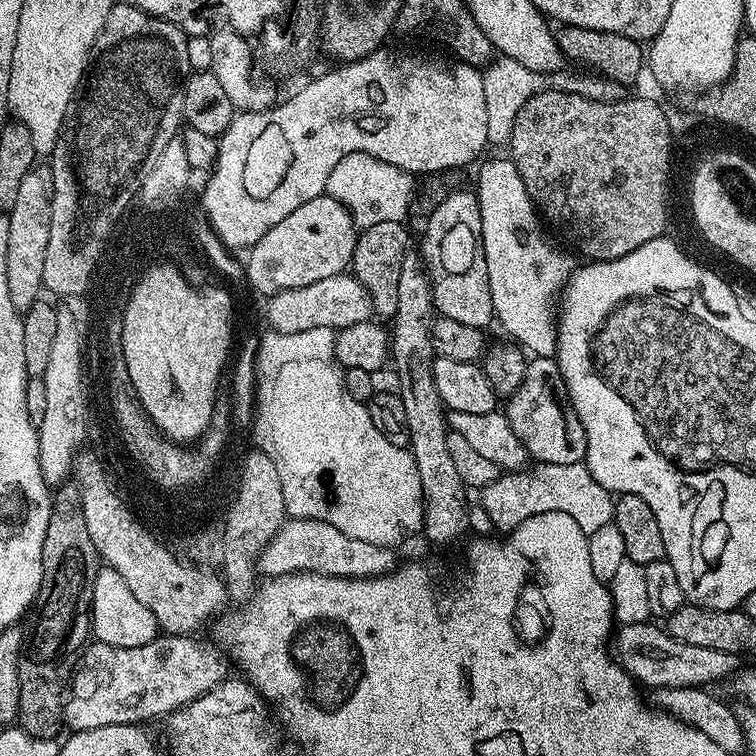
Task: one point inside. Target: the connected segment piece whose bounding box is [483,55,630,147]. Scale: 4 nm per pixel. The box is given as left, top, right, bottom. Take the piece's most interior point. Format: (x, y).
(508, 85)

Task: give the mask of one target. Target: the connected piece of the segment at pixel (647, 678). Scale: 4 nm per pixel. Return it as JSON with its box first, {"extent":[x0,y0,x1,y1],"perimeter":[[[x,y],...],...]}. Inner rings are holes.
{"extent":[614,622,741,690],"perimeter":[[[647,622],[620,624],[614,632],[614,655],[636,681],[648,690],[658,688],[708,688],[719,680],[727,681],[741,671],[741,657],[734,652],[706,646],[690,646],[671,636],[663,627]]]}

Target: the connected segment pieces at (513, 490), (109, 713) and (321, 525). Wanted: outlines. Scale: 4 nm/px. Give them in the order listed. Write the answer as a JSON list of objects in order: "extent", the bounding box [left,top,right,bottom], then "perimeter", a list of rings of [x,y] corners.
[{"extent":[480,461,614,534],"perimeter":[[[583,461],[578,463],[535,463],[531,468],[509,471],[497,476],[480,490],[480,503],[490,515],[493,527],[507,534],[518,525],[542,513],[570,514],[582,530],[589,534],[611,523],[614,498],[600,483],[594,481]]]},{"extent":[63,634,229,732],"perimeter":[[[162,634],[138,647],[116,647],[100,641],[91,641],[81,653],[79,664],[70,678],[64,703],[63,721],[71,731],[85,732],[99,726],[142,724],[161,716],[167,717],[198,697],[214,690],[229,675],[229,661],[215,643],[194,640],[192,636]]]},{"extent":[256,518,397,580],"perimeter":[[[288,518],[256,559],[256,568],[264,578],[284,576],[287,572],[317,572],[320,576],[361,580],[371,576],[387,576],[397,567],[396,554],[393,549],[370,546],[370,542],[350,538],[350,534],[342,534],[342,530],[330,526],[328,522]]]}]

